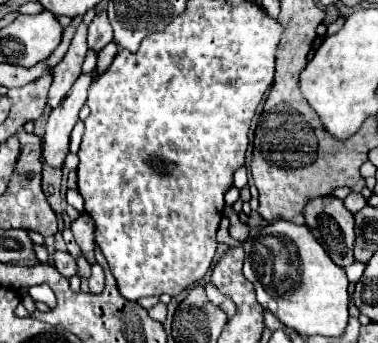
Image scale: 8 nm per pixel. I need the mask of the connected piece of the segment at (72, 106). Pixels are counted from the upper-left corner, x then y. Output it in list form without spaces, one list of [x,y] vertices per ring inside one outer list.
[[[95,69],[91,73],[81,73],[71,91],[63,97],[59,107],[53,109],[47,119],[43,137],[43,157],[53,167],[61,167],[65,155],[69,153],[69,135],[75,123],[79,121],[79,111],[87,101],[87,91],[95,73]]]

